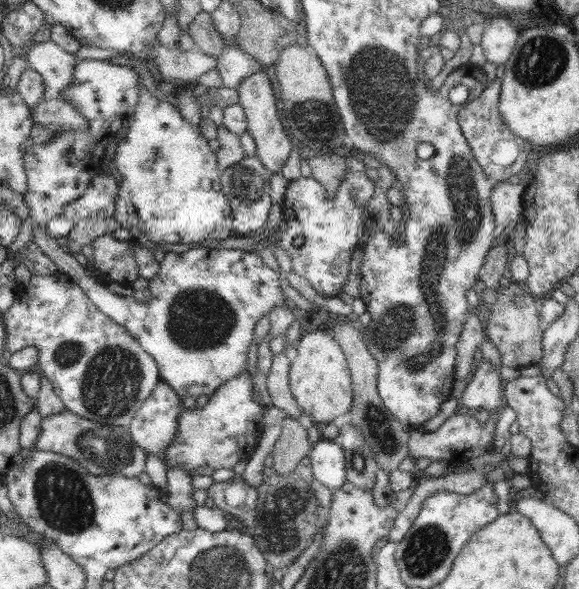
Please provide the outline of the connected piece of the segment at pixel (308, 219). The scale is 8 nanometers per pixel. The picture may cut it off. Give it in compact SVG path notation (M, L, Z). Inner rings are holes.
M346 158L346 162L347 175L333 194L328 194L312 177L289 181L282 202L288 229L278 230L269 241L288 252L294 274L306 278L316 292L326 297L336 296L348 280L348 266L365 226L362 214L375 192L375 184L364 173L362 161Z

